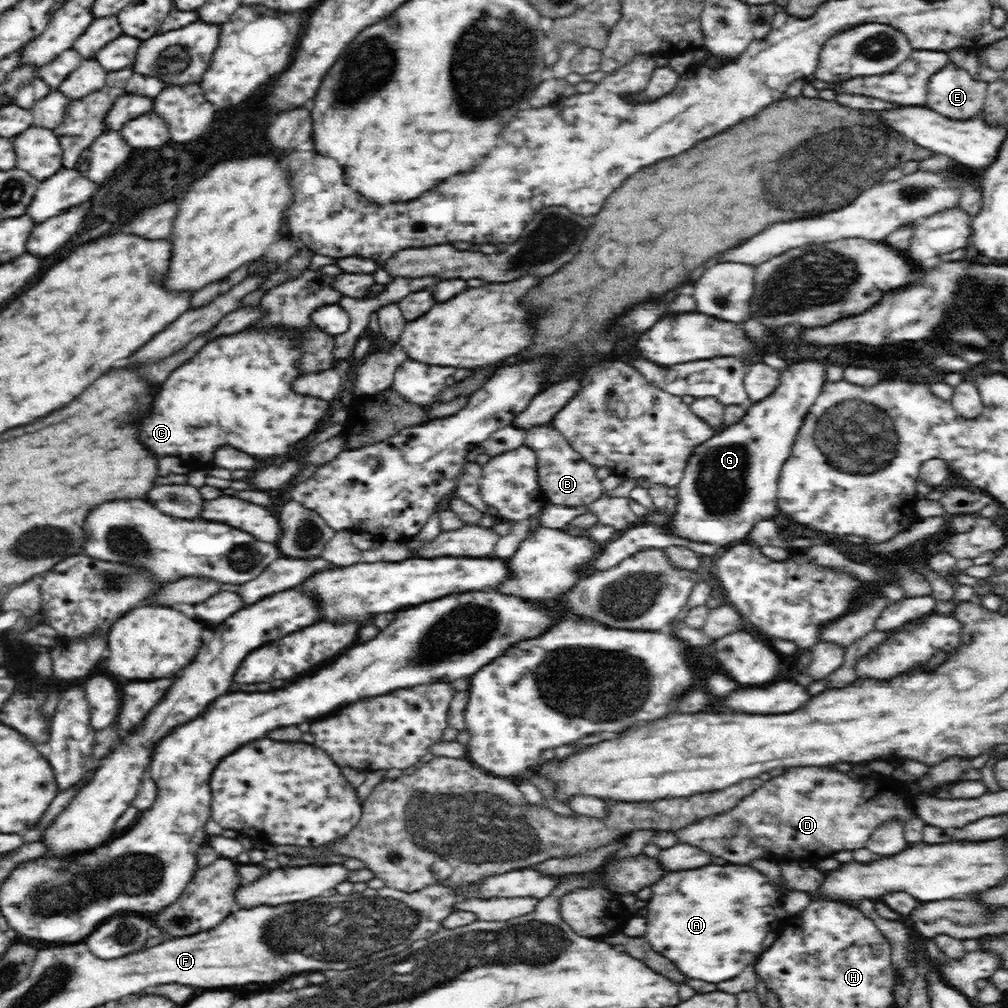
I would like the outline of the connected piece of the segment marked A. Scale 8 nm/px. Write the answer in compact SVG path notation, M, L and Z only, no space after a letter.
M700 866L694 870L682 870L682 872L670 872L664 874L658 882L652 884L652 898L648 900L646 908L646 940L654 946L654 950L676 962L676 966L688 976L696 980L706 980L706 982L724 982L732 980L740 972L744 972L754 960L756 954L762 952L764 940L776 918L768 914L768 906L778 906L782 894L770 884L770 880L760 874L758 870L750 866Z

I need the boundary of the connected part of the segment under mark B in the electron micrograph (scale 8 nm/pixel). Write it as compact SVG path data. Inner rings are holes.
M550 426L536 428L532 432L526 432L525 445L537 456L535 468L537 484L541 497L548 505L582 508L602 498L604 486L602 480L596 476L597 467L582 459L560 432Z

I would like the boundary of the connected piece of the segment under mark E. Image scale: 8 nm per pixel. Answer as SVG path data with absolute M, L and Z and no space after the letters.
M952 62L946 63L929 78L927 87L925 106L935 110L938 114L952 120L970 120L974 116L981 116L988 83L981 79L978 80L964 68L958 68Z

